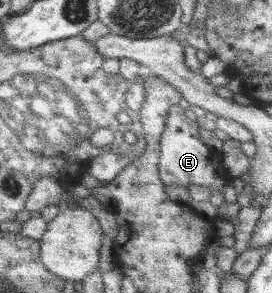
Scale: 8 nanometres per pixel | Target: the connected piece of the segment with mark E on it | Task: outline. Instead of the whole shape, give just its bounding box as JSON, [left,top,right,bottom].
[161,103,232,193]

